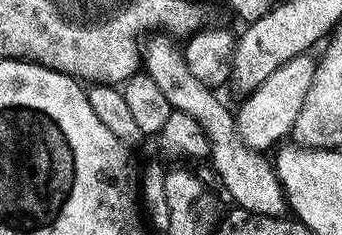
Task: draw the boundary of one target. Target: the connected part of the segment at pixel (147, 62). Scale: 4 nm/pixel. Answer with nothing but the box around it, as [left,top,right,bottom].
[140,34,288,216]

